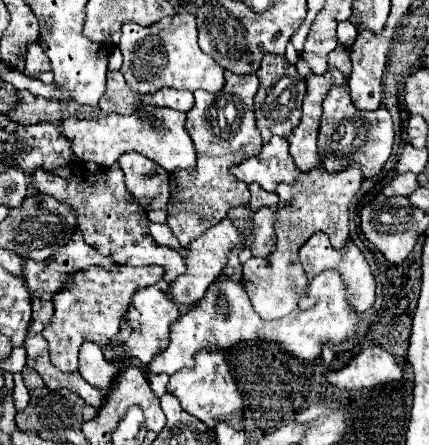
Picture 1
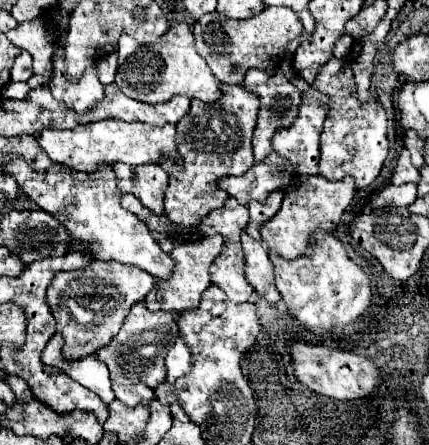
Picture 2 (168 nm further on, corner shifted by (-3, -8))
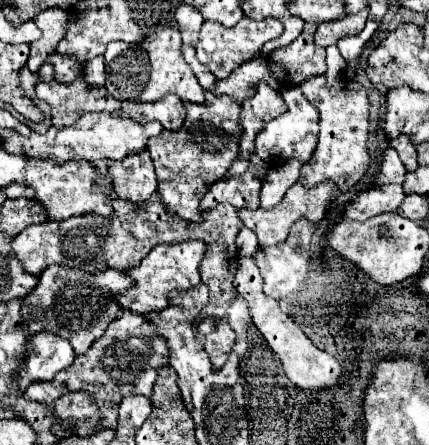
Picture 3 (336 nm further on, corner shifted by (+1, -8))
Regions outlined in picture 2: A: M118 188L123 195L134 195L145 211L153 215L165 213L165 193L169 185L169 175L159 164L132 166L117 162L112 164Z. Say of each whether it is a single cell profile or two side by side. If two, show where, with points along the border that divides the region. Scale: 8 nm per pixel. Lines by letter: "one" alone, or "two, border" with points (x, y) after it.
A: one

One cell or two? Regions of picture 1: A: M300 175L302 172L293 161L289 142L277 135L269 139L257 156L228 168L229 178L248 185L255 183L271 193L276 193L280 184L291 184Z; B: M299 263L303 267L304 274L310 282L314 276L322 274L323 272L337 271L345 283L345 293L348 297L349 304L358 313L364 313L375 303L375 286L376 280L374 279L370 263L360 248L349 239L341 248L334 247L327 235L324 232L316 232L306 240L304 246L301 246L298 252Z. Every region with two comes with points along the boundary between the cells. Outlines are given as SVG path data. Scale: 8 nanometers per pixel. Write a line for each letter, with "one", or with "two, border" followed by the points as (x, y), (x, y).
A: one
B: one

